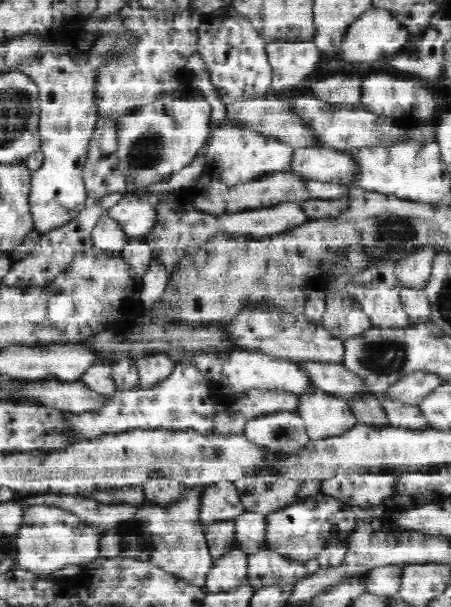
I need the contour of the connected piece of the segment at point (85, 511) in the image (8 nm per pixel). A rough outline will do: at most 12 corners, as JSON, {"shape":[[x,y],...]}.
{"shape":[[40,494],[38,504],[62,506],[102,534],[130,520],[137,508],[96,499]]}

